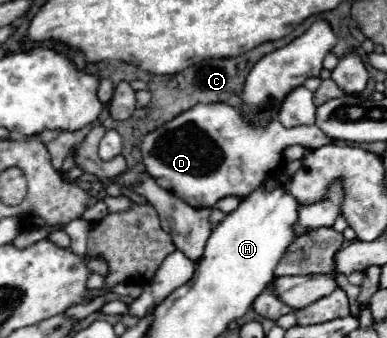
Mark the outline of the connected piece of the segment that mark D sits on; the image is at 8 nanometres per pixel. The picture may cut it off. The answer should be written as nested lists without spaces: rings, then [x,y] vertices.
[[[216,102],[216,104],[196,104],[190,110],[178,114],[170,122],[166,122],[162,128],[150,132],[142,140],[142,164],[146,166],[146,172],[156,180],[160,188],[166,192],[178,196],[186,204],[194,208],[210,208],[220,198],[226,196],[248,196],[252,190],[264,184],[282,164],[282,152],[292,146],[300,144],[306,148],[320,148],[324,144],[332,144],[334,138],[326,136],[318,126],[298,126],[298,128],[284,128],[278,120],[274,124],[268,124],[266,128],[254,128],[246,124],[246,118],[240,110]]]

